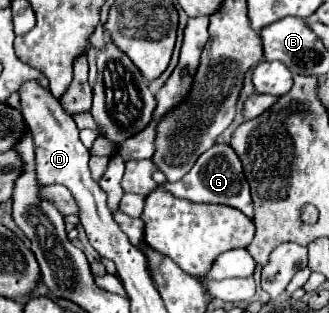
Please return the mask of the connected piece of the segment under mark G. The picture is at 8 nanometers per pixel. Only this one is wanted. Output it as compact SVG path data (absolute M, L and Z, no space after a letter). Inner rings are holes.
M230 145L210 147L206 153L202 153L198 157L192 171L188 171L176 183L164 183L164 189L180 199L188 199L188 201L196 201L196 203L224 203L224 205L230 205L230 207L242 211L250 219L254 215L250 187L242 173L242 163Z

